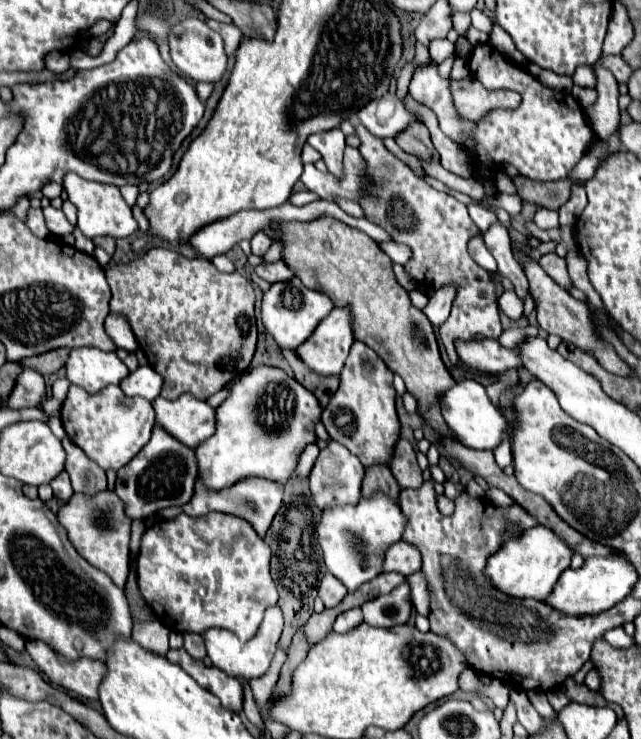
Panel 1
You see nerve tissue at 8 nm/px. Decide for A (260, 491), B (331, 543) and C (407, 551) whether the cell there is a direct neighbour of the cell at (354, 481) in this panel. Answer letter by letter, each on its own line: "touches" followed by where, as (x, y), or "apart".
A: apart
B: touches (341, 505)
C: apart

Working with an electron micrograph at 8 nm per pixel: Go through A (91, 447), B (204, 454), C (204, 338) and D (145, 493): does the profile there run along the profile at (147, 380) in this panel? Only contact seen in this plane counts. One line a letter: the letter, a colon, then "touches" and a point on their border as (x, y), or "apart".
A: touches (134, 396)
B: apart
C: touches (159, 374)
D: apart

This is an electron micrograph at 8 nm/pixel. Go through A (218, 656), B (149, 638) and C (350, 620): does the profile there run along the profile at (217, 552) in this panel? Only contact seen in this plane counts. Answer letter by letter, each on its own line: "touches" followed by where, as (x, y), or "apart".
A: touches (235, 633)
B: touches (164, 623)
C: apart

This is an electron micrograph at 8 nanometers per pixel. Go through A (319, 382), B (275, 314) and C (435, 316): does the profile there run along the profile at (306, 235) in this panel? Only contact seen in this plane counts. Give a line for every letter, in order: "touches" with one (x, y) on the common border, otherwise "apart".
A: apart
B: touches (315, 289)
C: touches (427, 318)

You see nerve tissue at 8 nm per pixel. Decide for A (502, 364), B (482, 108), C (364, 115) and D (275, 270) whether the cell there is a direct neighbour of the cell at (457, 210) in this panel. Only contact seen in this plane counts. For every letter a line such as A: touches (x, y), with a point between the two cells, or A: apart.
A: touches (455, 347)
B: apart
C: touches (369, 132)
D: apart

